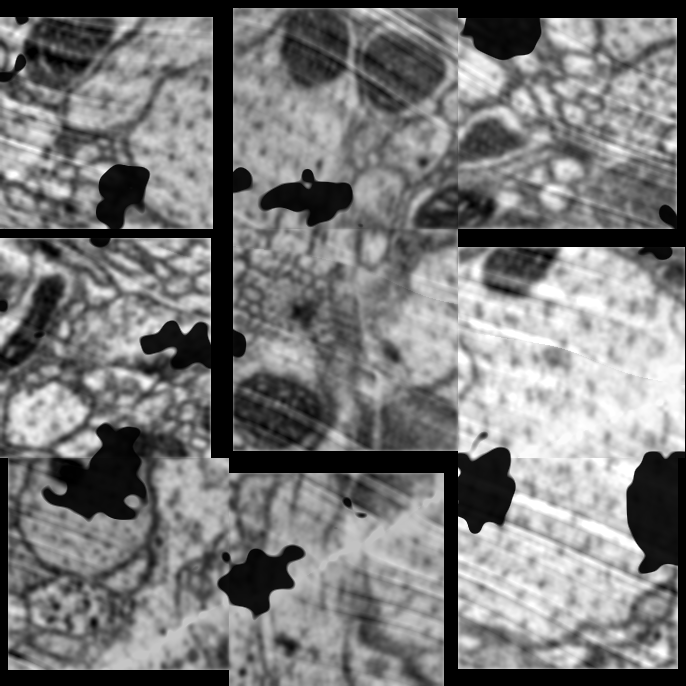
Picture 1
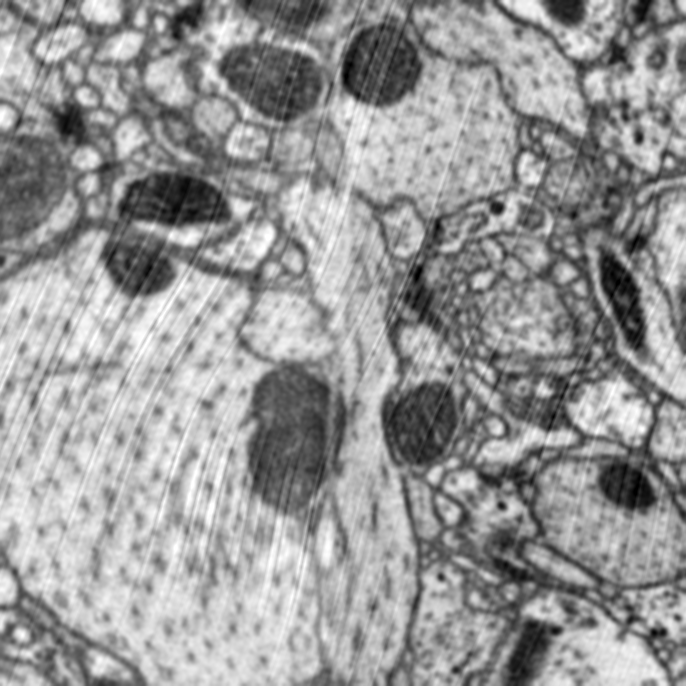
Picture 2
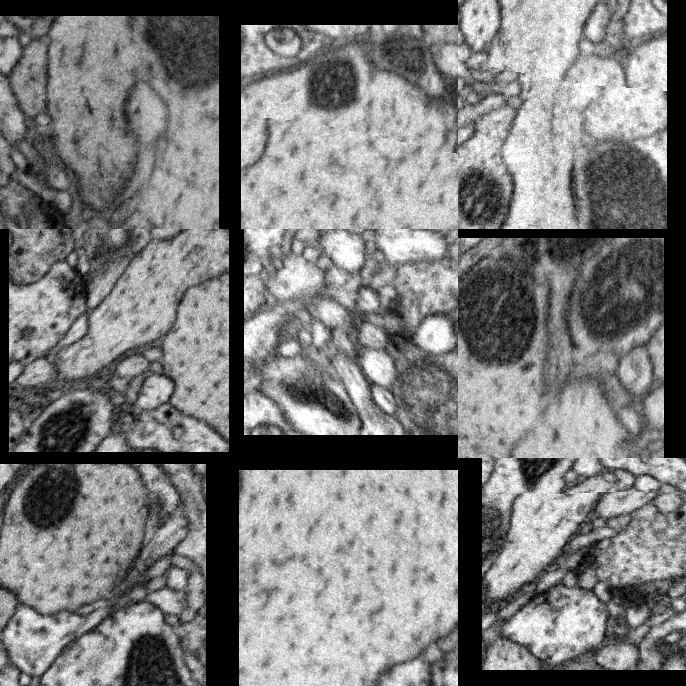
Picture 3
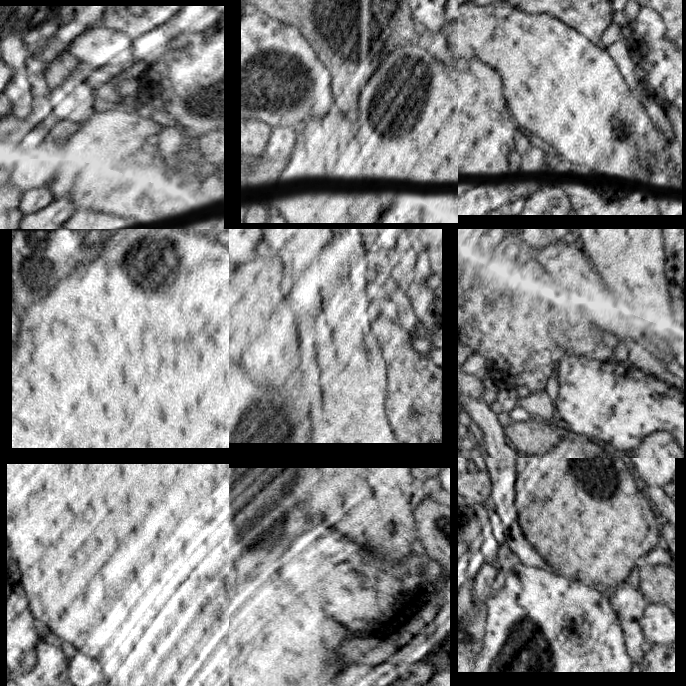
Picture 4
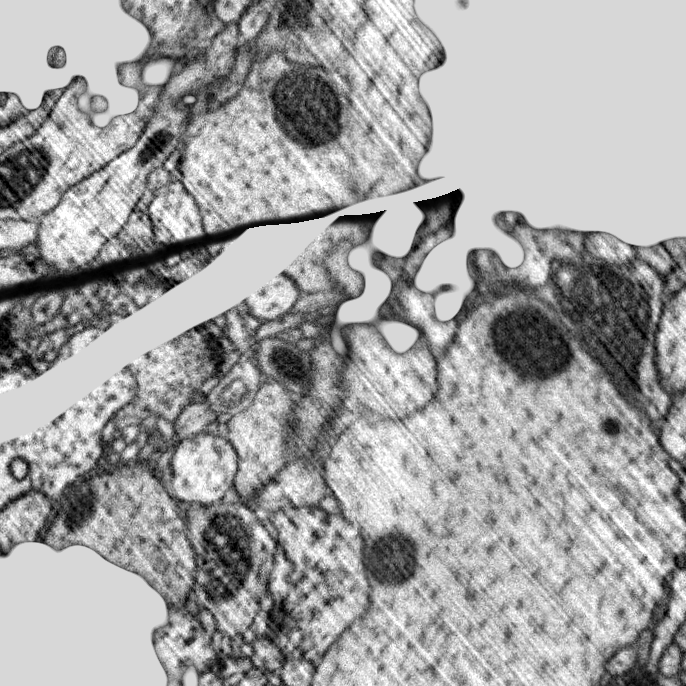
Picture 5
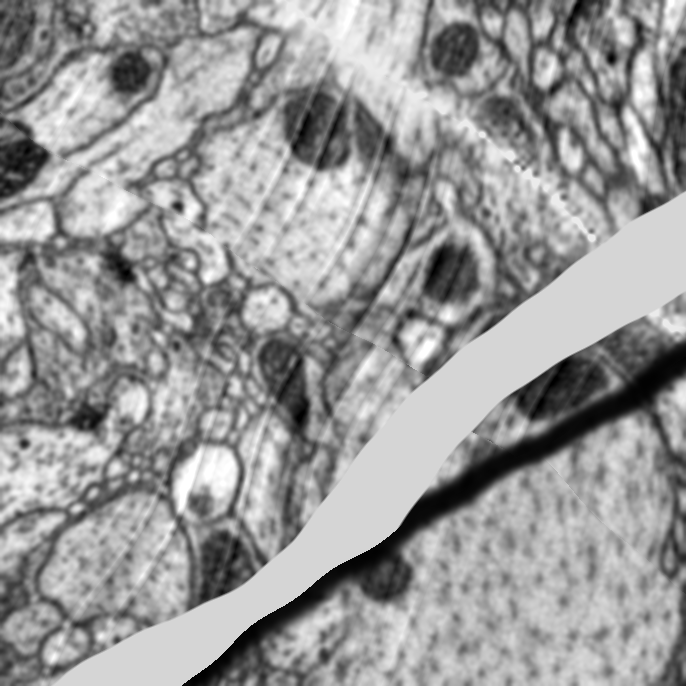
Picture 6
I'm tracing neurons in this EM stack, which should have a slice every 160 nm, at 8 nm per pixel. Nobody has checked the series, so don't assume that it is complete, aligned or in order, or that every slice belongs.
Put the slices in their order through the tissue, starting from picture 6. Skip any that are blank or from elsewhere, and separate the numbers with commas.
6, 5, 4, 3, 2, 1

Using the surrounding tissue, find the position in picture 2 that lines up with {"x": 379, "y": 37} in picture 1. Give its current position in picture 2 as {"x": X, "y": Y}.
{"x": 304, "y": 53}

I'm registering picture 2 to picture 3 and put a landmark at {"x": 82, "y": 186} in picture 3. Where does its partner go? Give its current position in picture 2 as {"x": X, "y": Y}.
{"x": 397, "y": 626}

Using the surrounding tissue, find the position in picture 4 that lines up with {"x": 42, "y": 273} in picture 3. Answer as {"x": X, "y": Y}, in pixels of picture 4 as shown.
{"x": 666, "y": 17}

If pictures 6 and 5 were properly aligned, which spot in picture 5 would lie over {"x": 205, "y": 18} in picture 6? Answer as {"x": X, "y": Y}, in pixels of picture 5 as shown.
{"x": 191, "y": 13}

